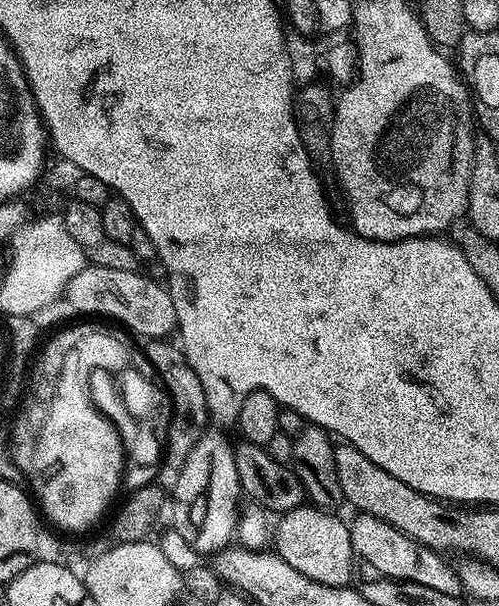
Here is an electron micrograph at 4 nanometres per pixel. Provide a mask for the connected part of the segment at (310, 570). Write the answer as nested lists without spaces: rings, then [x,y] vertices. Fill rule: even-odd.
[[[304,503],[298,509],[282,514],[273,529],[273,549],[289,567],[317,579],[334,589],[342,589],[352,584],[355,572],[355,552],[351,542],[351,527],[339,515],[326,513]],[[352,577],[352,581],[351,581]]]

